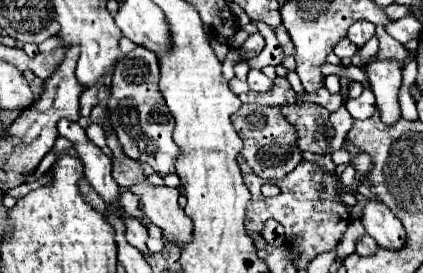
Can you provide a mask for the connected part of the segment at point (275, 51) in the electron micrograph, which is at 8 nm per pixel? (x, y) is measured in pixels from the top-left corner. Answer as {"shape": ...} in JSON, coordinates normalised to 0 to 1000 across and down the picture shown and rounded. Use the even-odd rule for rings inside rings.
{"shape":[[[598,81],[598,88],[603,88],[603,95],[612,103],[612,117],[622,125],[622,139],[626,139],[631,168],[626,168],[626,183],[622,183],[612,205],[603,205],[603,212],[584,220],[589,249],[598,249],[598,256],[617,256],[617,249],[626,249],[631,234],[655,242],[655,234],[669,220],[669,183],[664,183],[664,168],[655,161],[655,147],[650,147],[650,125],[645,125],[641,95],[631,95],[626,81]]]}

